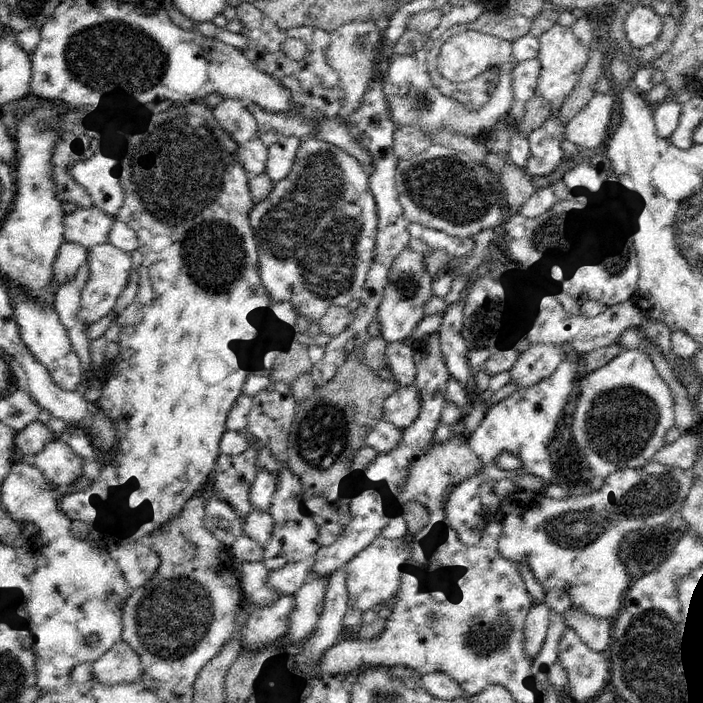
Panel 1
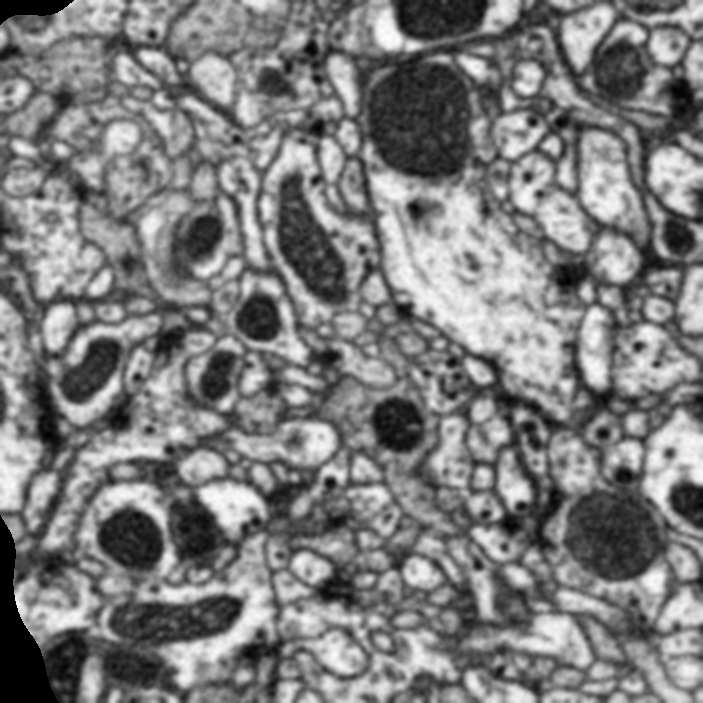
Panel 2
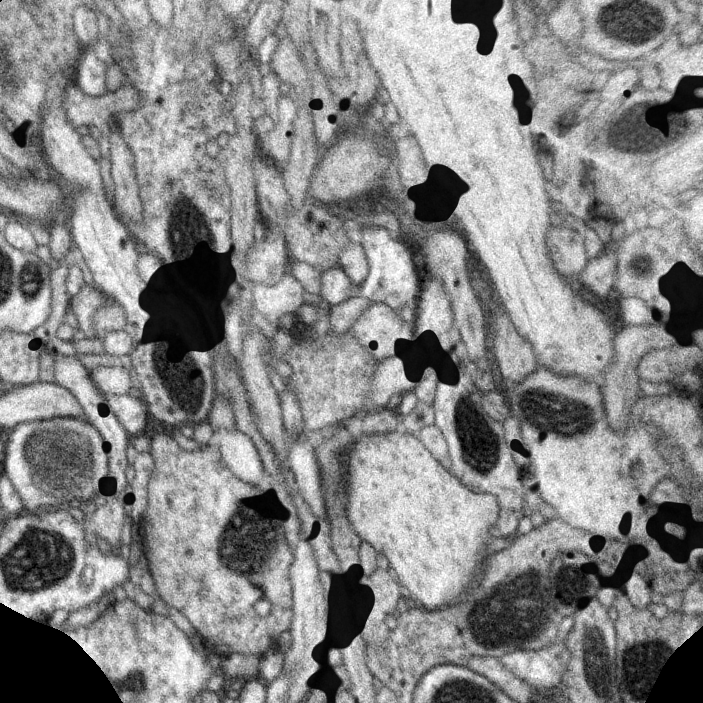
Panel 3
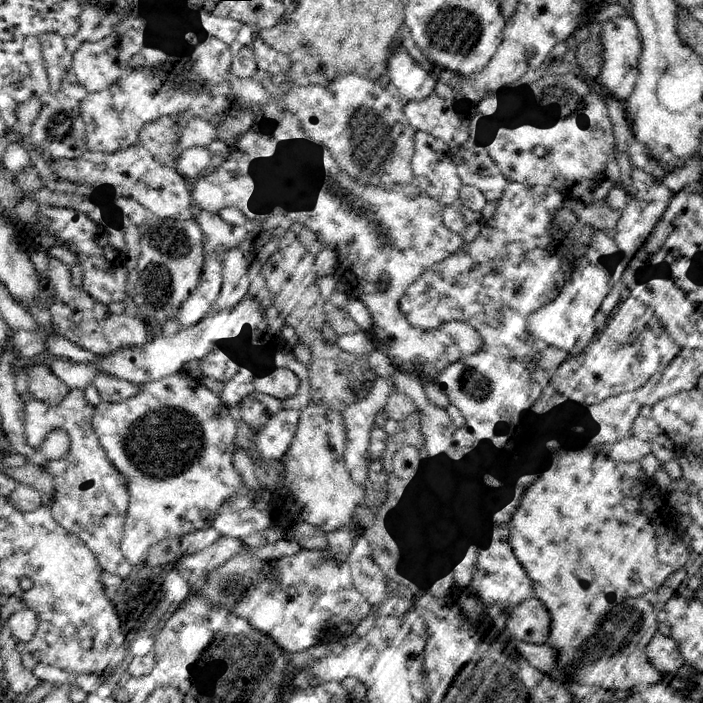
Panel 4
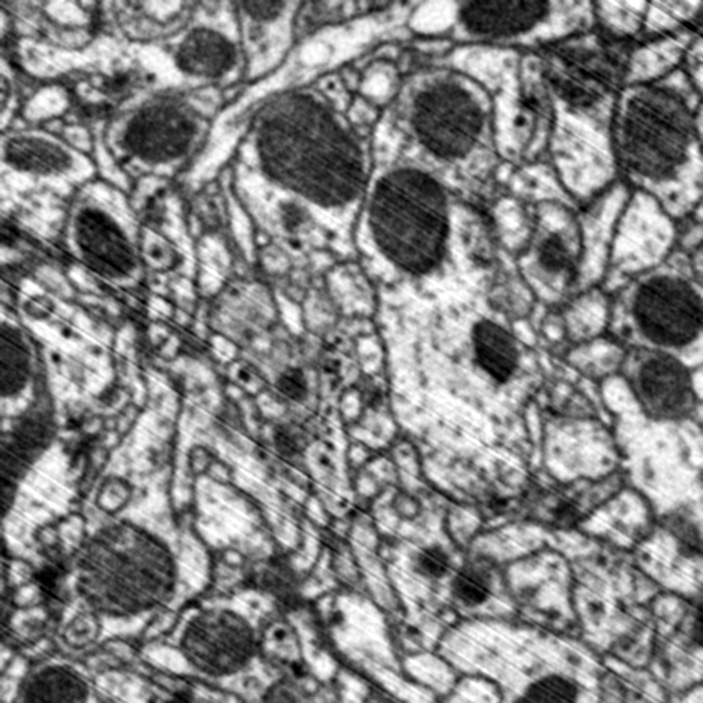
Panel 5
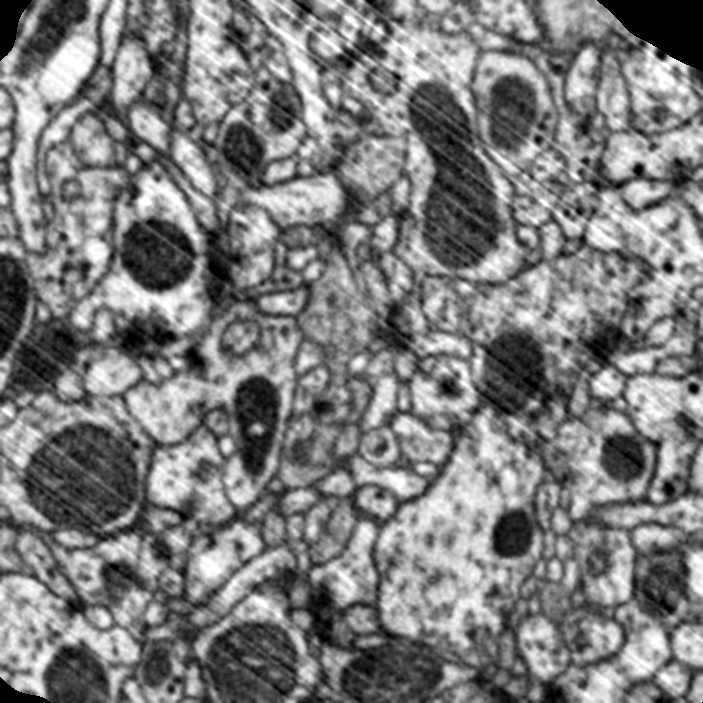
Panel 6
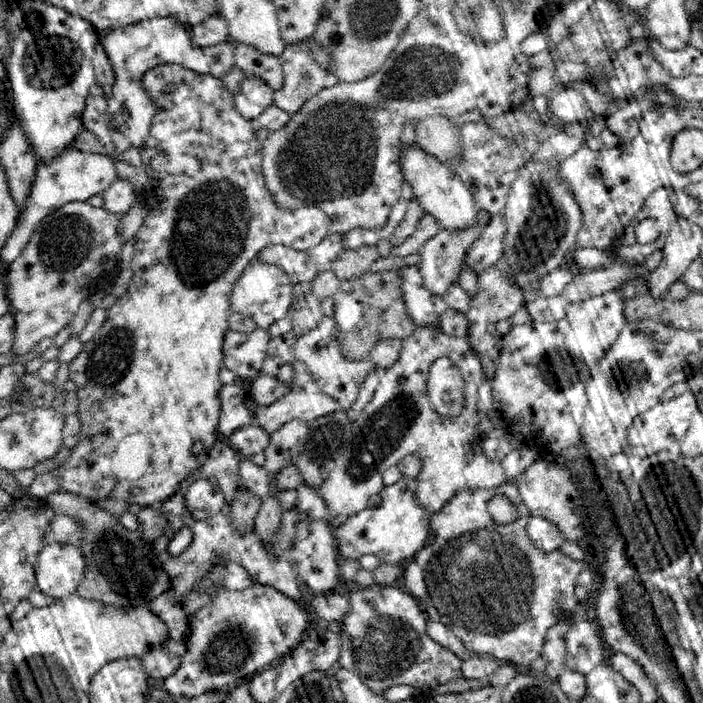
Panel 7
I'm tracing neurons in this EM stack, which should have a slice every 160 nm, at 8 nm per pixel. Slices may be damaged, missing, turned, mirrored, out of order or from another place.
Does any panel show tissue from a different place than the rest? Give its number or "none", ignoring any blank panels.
3

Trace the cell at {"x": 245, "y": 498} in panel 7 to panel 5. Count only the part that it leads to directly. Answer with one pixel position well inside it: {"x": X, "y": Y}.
{"x": 363, "y": 540}

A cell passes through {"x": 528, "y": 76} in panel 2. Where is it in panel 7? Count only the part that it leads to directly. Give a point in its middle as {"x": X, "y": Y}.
{"x": 132, "y": 50}

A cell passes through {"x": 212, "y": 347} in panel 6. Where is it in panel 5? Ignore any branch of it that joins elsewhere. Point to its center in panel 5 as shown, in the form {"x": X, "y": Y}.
{"x": 208, "y": 420}

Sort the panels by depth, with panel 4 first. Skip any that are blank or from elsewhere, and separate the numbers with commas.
4, 6, 7, 5, 1, 2

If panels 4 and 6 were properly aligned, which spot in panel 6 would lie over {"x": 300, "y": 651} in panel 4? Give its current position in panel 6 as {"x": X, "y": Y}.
{"x": 144, "y": 499}

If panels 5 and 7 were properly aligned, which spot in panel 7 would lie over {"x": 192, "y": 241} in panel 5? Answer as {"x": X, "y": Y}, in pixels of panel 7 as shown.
{"x": 429, "y": 252}

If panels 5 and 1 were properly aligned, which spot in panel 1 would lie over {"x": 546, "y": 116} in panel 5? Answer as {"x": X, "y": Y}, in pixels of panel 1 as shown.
{"x": 74, "y": 166}

